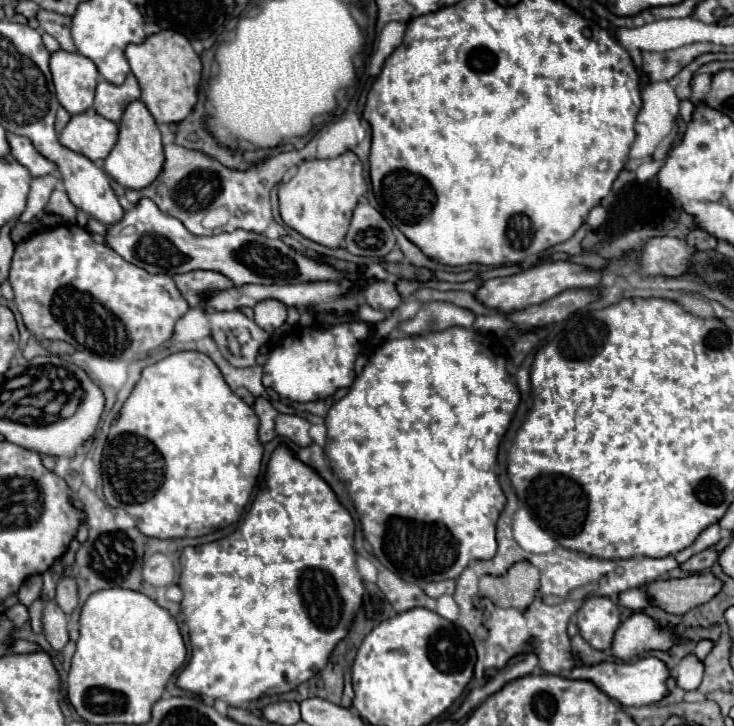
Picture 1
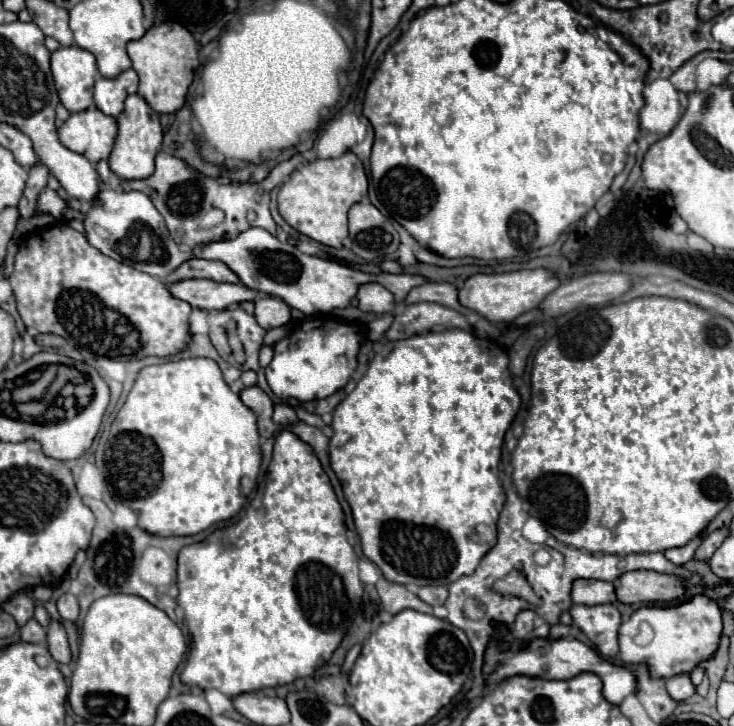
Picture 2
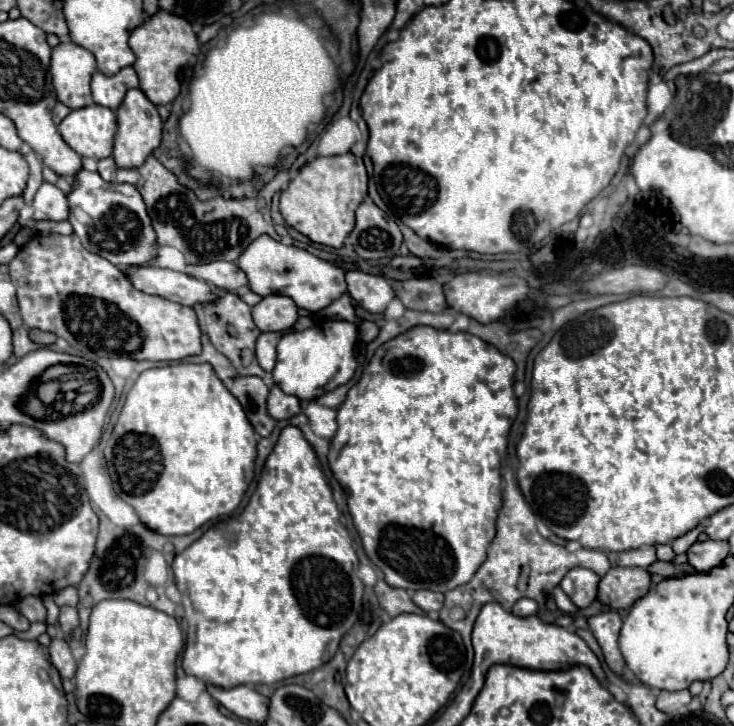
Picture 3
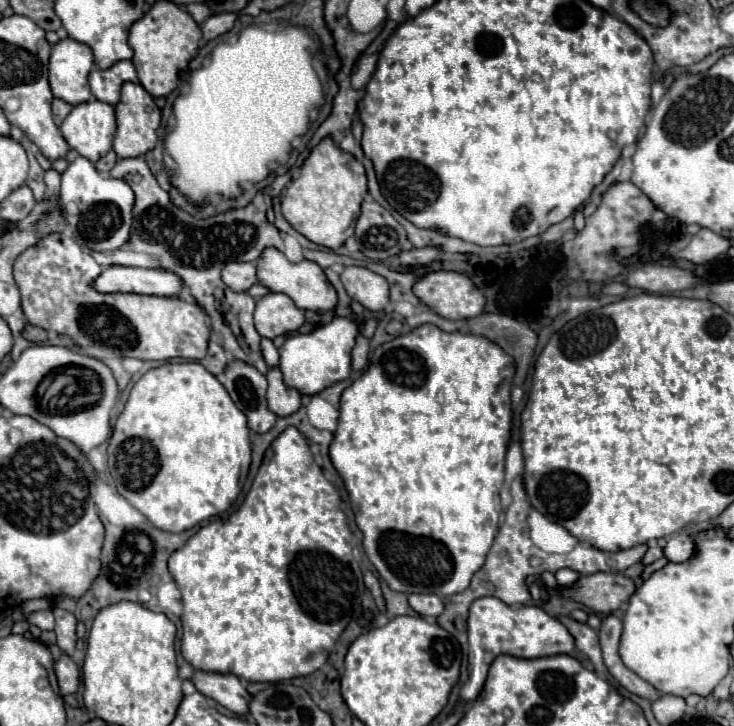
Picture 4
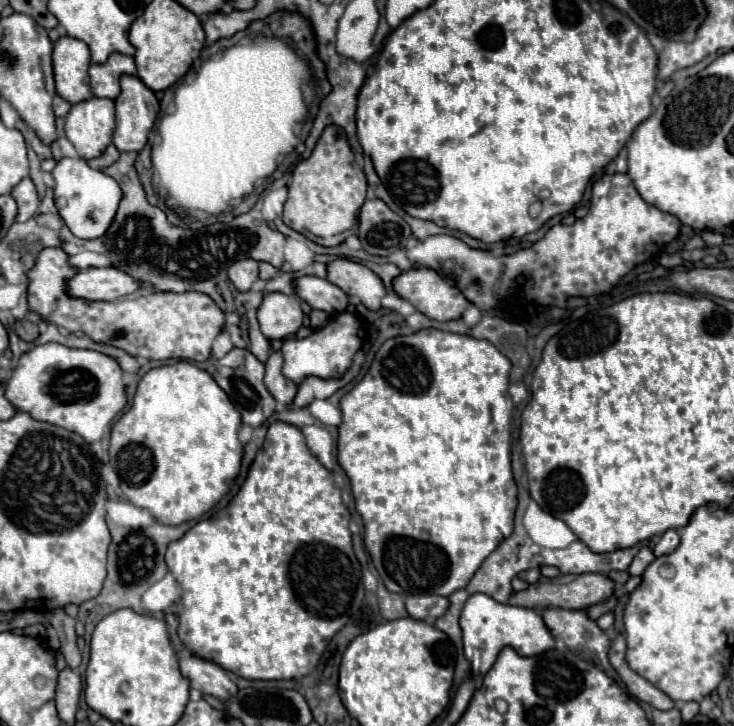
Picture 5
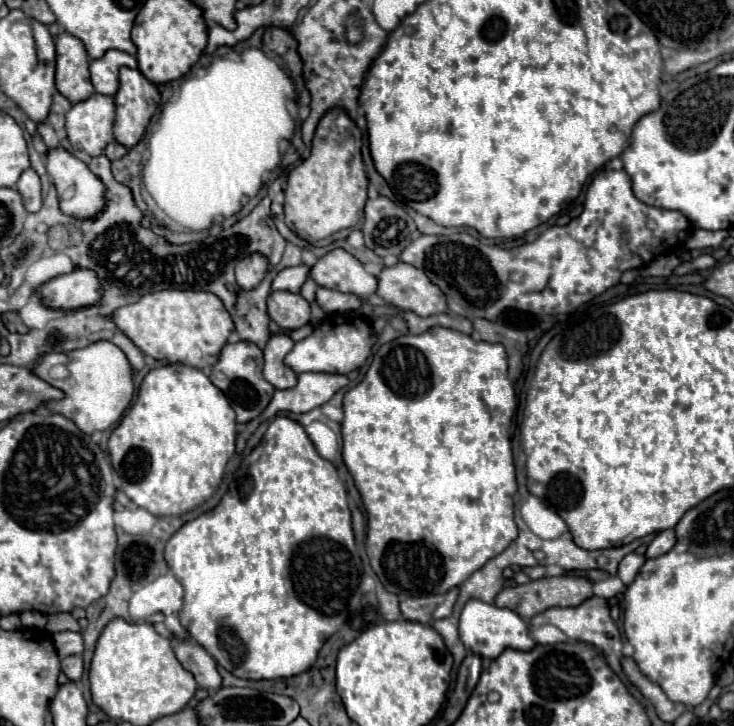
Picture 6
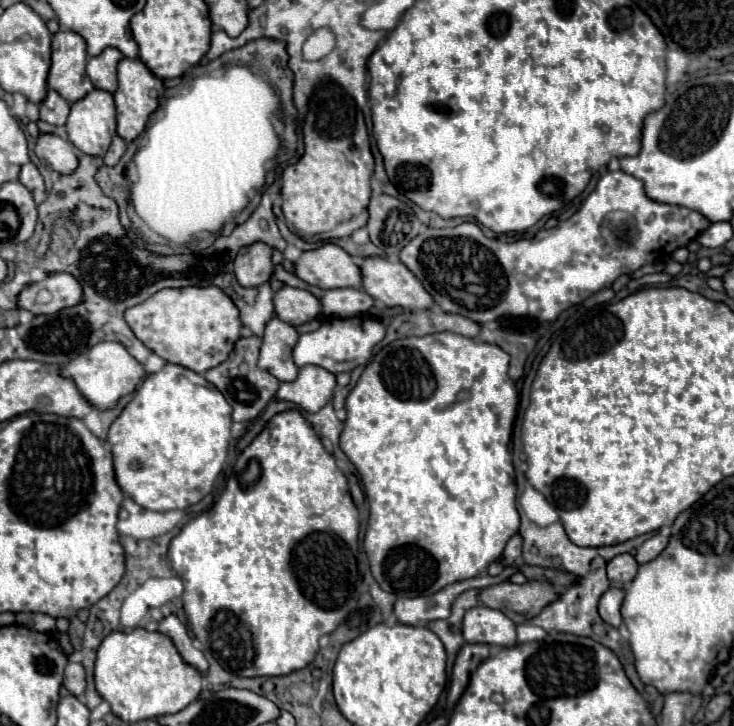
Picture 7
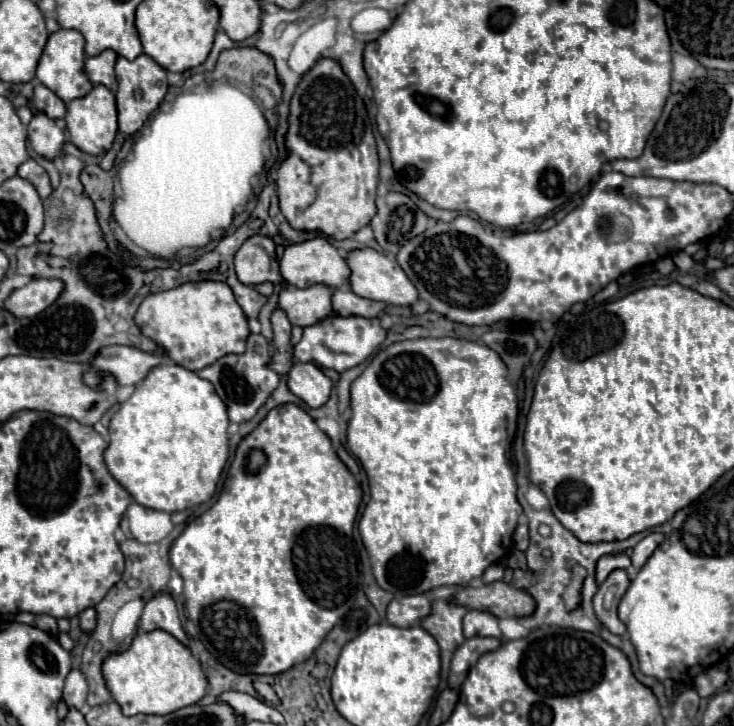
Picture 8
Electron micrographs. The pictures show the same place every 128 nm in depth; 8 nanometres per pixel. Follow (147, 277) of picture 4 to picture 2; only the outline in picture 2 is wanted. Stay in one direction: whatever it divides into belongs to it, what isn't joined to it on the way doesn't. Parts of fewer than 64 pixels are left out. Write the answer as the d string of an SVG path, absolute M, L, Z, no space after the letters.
M182 280L168 286L170 292L200 310L226 310L242 302L254 302L258 292L244 284L220 284L214 280Z

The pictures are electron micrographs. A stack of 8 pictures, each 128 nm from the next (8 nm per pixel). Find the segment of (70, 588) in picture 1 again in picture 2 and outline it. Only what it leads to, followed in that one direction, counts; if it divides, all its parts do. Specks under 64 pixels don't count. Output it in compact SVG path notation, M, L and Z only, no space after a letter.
M62 594L58 598L58 612L64 620L76 620L78 618L78 598L74 594Z

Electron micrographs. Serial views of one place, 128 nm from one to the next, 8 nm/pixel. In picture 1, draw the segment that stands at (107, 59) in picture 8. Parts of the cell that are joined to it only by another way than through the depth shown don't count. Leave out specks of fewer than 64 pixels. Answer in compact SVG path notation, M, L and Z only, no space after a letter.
M128 74L126 82L120 86L102 80L98 82L98 88L96 88L94 110L112 122L120 122L126 106L138 98L140 98L140 88L134 74Z

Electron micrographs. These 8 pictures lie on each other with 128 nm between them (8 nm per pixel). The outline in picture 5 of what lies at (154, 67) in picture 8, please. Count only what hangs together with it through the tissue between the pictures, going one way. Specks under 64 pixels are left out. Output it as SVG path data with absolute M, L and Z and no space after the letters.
M122 76L120 80L122 92L116 98L116 130L114 130L114 146L120 152L140 152L148 142L148 132L152 130L158 116L158 100L150 88L142 84L138 76Z

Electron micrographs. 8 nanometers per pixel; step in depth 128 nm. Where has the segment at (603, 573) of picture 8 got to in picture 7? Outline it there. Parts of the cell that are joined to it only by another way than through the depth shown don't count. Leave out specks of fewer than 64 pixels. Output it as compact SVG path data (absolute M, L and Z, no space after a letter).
M620 554L608 562L608 578L612 582L632 582L638 572L638 562L632 554Z

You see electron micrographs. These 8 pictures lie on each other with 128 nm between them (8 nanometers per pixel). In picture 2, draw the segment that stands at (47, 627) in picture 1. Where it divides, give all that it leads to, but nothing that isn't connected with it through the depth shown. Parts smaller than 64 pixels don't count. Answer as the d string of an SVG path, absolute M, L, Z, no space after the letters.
M52 618L48 624L48 650L56 662L62 662L62 664L70 662L70 648L68 648L64 624Z

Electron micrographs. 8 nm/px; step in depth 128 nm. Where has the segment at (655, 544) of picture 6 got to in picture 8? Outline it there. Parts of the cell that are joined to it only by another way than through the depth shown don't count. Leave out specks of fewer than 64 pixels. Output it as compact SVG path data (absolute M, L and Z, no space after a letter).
M652 532L644 540L640 540L632 550L632 566L642 568L662 540L664 540L664 534L658 534L658 532Z

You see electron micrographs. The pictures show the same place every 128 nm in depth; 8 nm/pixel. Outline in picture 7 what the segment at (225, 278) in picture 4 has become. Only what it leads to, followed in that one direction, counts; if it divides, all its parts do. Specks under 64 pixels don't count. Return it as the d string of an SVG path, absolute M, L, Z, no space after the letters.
M252 244L242 248L234 259L234 275L244 288L260 286L270 280L274 270L272 250L266 244Z

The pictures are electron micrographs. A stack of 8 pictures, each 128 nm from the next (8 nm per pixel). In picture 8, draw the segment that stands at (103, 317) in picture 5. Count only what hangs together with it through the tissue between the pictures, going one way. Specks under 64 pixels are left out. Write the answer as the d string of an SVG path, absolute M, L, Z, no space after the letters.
M204 280L200 284L182 284L172 290L146 296L134 314L140 332L154 340L166 356L182 368L198 372L226 354L244 352L250 334L248 320L236 304L228 284Z

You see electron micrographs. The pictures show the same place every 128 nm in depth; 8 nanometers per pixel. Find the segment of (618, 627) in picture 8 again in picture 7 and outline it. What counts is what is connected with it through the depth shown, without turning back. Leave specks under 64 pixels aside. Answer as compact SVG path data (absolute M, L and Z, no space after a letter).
M610 588L602 598L600 598L600 616L604 622L612 626L620 626L620 606L624 600L624 592L618 588Z

